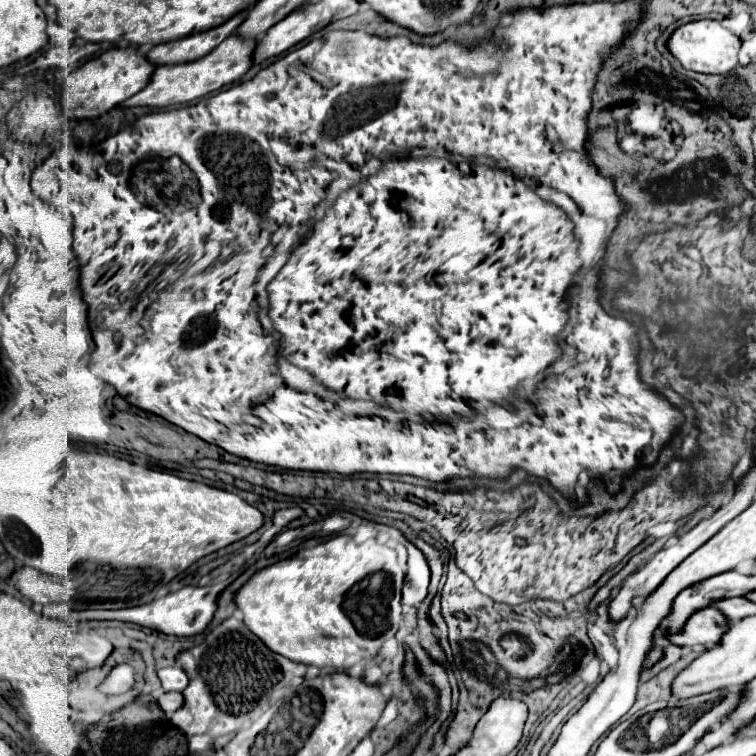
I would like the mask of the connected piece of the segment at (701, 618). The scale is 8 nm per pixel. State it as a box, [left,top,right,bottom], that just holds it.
[667,608,727,646]

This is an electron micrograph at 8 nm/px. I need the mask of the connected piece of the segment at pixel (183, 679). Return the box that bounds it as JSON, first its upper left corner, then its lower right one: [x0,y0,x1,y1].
[157,666,189,692]

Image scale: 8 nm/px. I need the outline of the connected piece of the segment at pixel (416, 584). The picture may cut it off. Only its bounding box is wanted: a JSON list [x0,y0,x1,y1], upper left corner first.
[403,542,429,606]

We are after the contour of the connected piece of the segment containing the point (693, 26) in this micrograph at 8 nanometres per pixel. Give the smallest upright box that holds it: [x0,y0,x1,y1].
[669,20,741,74]

